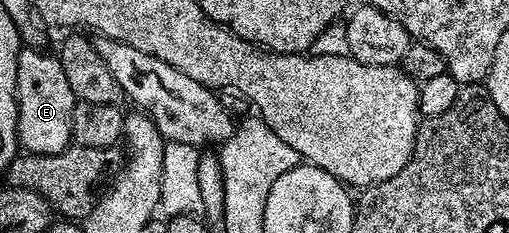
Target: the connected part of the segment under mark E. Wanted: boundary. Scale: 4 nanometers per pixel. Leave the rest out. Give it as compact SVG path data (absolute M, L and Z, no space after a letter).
M29 46L19 51L16 66L16 94L18 95L18 143L26 152L60 154L65 148L71 147L72 110L76 101L72 94L72 86L68 86L64 66L53 51Z

